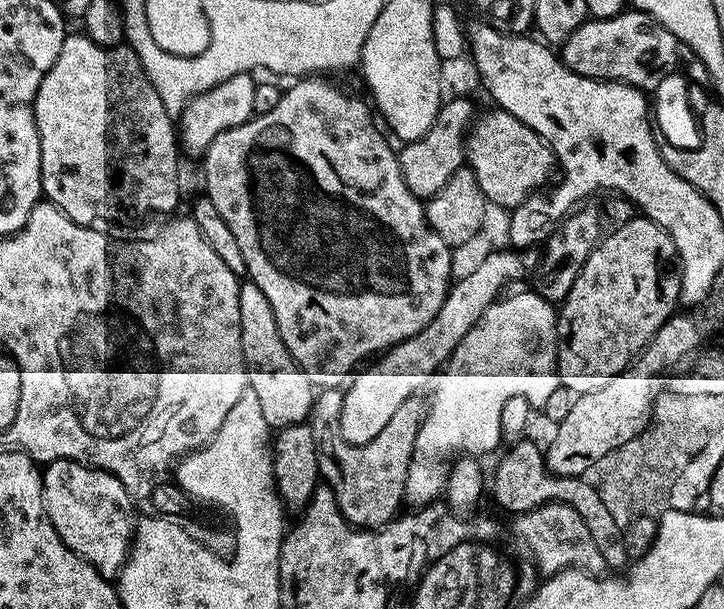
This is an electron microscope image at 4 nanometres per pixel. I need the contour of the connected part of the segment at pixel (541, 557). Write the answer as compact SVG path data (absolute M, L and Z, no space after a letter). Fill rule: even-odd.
M543 504L529 512L519 513L513 520L516 521L512 528L516 531L517 538L528 547L529 554L536 559L541 577L550 577L566 568L578 568L590 576L605 575L602 550L598 550L590 530L586 530L586 522L582 522L578 515L578 510L565 504Z

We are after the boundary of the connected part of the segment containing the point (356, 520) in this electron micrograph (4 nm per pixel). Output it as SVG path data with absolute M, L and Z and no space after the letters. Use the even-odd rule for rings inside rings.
M321 388L315 393L312 402L312 415L310 423L314 430L314 446L318 454L318 470L321 481L332 491L338 502L338 510L345 516L354 528L377 529L395 520L404 504L404 487L406 486L406 474L410 466L410 458L414 450L416 435L420 429L420 423L424 420L425 405L419 404L419 399L408 400L386 422L382 434L365 444L351 444L342 438L340 433L340 415L342 414L342 402L344 394L340 388Z

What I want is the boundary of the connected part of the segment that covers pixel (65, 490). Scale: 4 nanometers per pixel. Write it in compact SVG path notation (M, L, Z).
M58 459L45 465L41 473L45 517L62 538L63 544L72 552L78 553L84 560L91 562L107 580L115 579L128 559L132 537L135 535L136 517L132 512L133 497L121 480L108 471L92 465L79 463L77 460Z

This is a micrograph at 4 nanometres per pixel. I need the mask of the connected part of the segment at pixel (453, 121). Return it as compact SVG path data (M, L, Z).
M467 96L445 99L434 126L430 126L430 130L426 130L422 138L409 140L399 149L402 178L406 178L406 186L410 186L415 196L427 198L438 194L438 190L442 190L442 186L446 186L446 182L454 178L456 171L465 167L468 129L472 127L478 112L478 108L471 102Z

